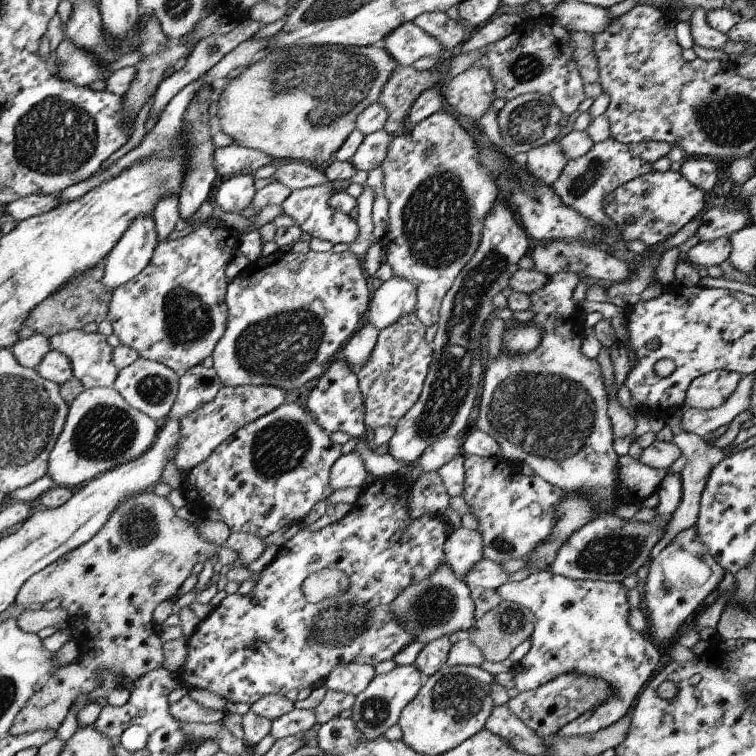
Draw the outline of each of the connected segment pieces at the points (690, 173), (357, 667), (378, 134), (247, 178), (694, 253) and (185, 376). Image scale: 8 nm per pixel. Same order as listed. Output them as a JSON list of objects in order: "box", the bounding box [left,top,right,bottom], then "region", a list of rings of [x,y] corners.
[{"box":[678,157,720,192],"region":[[[685,157],[678,172],[689,184],[698,186],[703,192],[712,190],[713,184],[720,178],[720,169],[714,160],[706,157]]]},{"box":[323,662,374,696],"region":[[[348,662],[331,669],[323,683],[327,689],[355,696],[374,676],[372,666]]]},{"box":[349,128,396,172],"region":[[[383,128],[366,134],[349,161],[356,170],[369,172],[376,169],[383,162],[387,145],[395,136],[396,134],[386,133]]]},{"box":[212,174,255,213],"region":[[[250,174],[237,175],[222,181],[215,192],[212,204],[216,204],[225,212],[238,213],[239,210],[250,206],[255,202],[253,200],[254,178]]]},{"box":[683,235,730,268],"region":[[[721,235],[712,241],[699,241],[683,255],[683,258],[697,268],[707,268],[727,260],[730,250],[729,235]]]},{"box":[167,363,221,421],"region":[[[201,363],[178,375],[178,389],[167,418],[177,421],[204,402],[209,402],[221,386],[213,367],[204,368]]]}]

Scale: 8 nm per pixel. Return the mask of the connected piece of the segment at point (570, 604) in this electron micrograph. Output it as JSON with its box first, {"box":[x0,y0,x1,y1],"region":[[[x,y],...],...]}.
{"box":[496,570,659,737],"region":[[[550,570],[537,571],[525,579],[503,583],[496,588],[501,600],[526,607],[535,617],[534,627],[528,638],[529,649],[519,661],[512,664],[511,675],[514,687],[519,693],[538,689],[547,681],[568,673],[600,679],[605,681],[610,689],[613,689],[613,695],[609,695],[601,704],[591,710],[583,711],[583,714],[577,715],[571,722],[564,724],[556,732],[557,737],[590,735],[619,720],[629,710],[639,688],[643,688],[643,684],[651,678],[651,672],[655,670],[655,664],[659,660],[657,648],[653,646],[650,639],[646,639],[644,634],[631,629],[627,623],[629,610],[625,595],[627,590],[628,588],[622,583],[606,583],[589,579],[573,580],[553,574]]]}

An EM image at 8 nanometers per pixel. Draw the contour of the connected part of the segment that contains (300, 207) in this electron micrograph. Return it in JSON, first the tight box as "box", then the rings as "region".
{"box":[279,182,358,245],"region":[[[327,182],[316,187],[293,189],[279,204],[284,214],[293,218],[294,224],[301,232],[307,232],[309,236],[330,242],[332,245],[339,242],[350,245],[358,237],[356,220],[328,206],[326,200],[334,193],[329,186],[330,182]]]}

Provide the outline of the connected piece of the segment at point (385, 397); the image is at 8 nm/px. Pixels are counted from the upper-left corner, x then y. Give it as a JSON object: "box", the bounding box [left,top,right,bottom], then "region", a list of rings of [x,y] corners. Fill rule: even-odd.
{"box":[356,311,432,435],"region":[[[414,311],[389,323],[378,332],[373,350],[356,372],[368,435],[380,426],[394,427],[417,400],[432,357],[431,344],[423,339],[424,329]]]}

